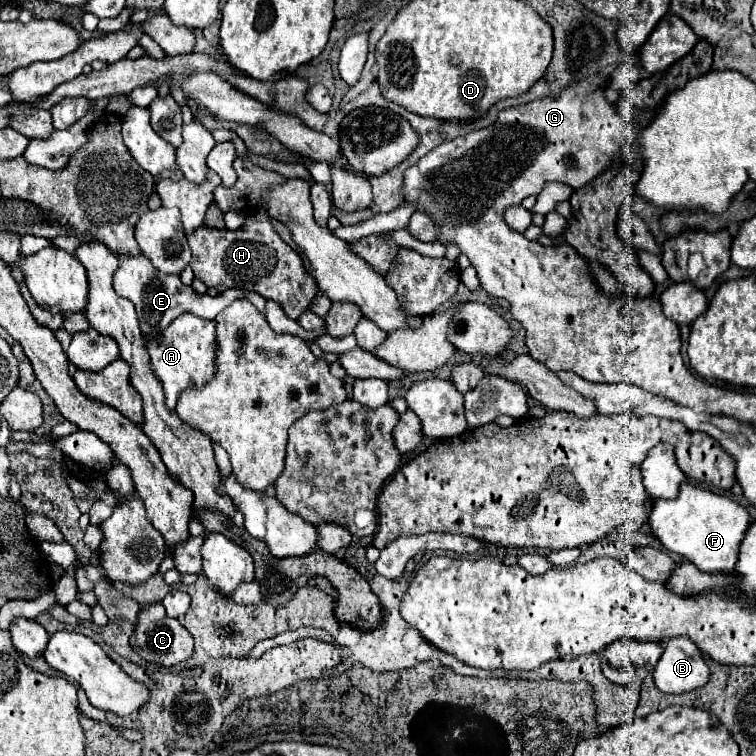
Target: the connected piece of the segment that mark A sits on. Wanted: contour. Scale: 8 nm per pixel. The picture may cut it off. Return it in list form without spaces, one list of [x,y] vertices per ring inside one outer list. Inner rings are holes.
[[[192,313],[180,315],[174,323],[170,323],[160,337],[144,337],[146,351],[150,353],[150,369],[158,377],[164,389],[166,407],[170,411],[176,409],[178,397],[184,389],[204,387],[216,373],[218,361],[218,343],[216,343],[216,323],[196,317]]]

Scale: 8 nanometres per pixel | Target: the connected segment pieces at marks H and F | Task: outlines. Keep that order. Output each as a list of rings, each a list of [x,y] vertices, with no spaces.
[[[260,213],[252,215],[238,231],[202,227],[200,233],[188,235],[188,243],[192,249],[190,267],[208,289],[214,287],[222,293],[236,287],[260,293],[262,297],[278,301],[290,319],[300,319],[318,295],[318,287],[306,273],[302,257],[296,257],[296,251],[272,229],[270,219]]]
[[[682,483],[680,495],[674,501],[656,501],[650,515],[650,529],[660,543],[686,561],[694,563],[704,573],[736,573],[740,543],[752,525],[748,511],[736,501],[700,489],[692,483]]]

